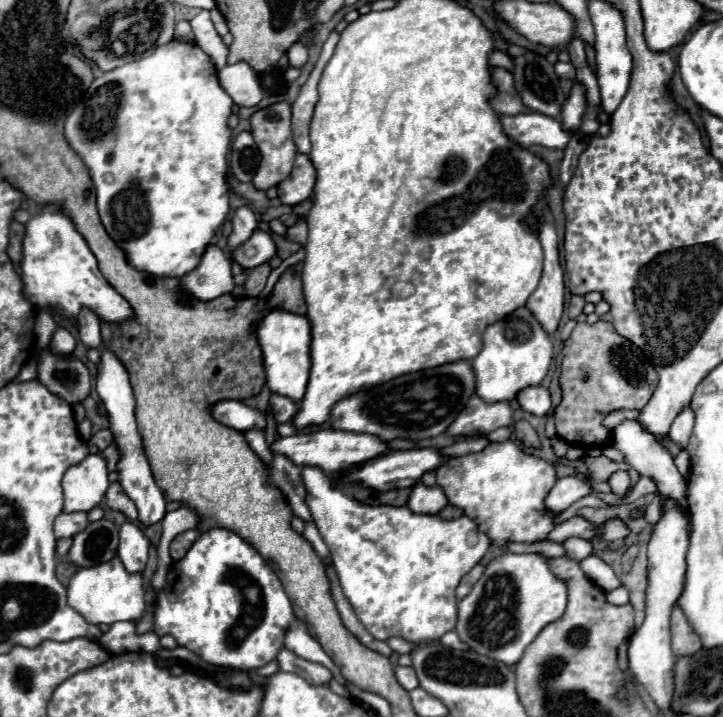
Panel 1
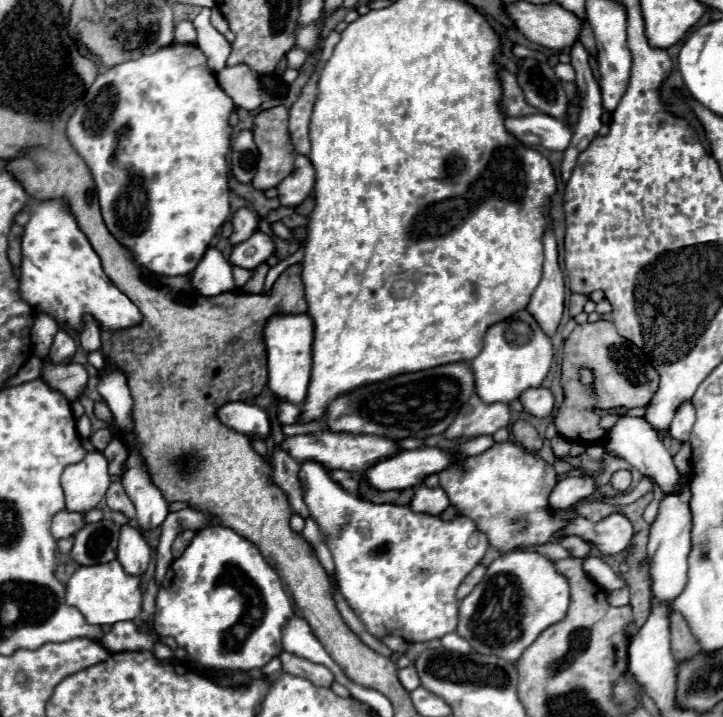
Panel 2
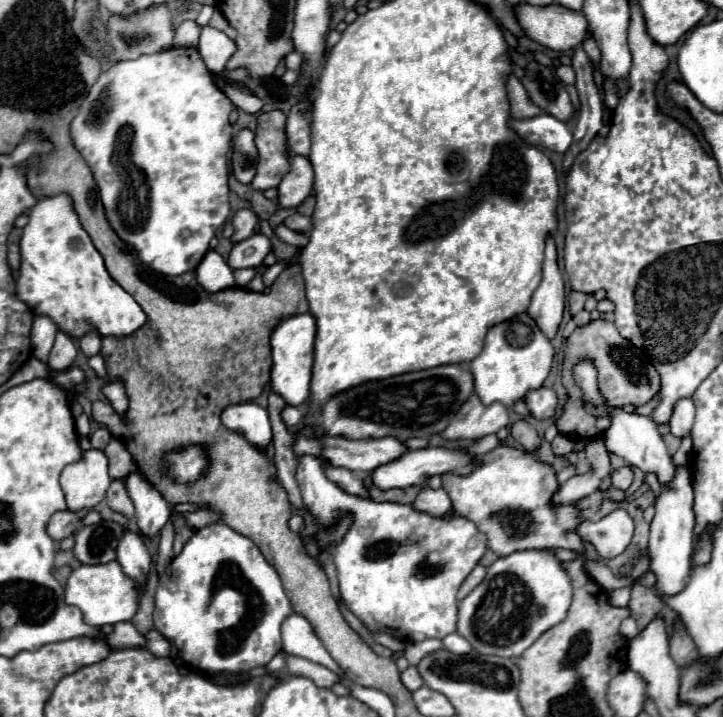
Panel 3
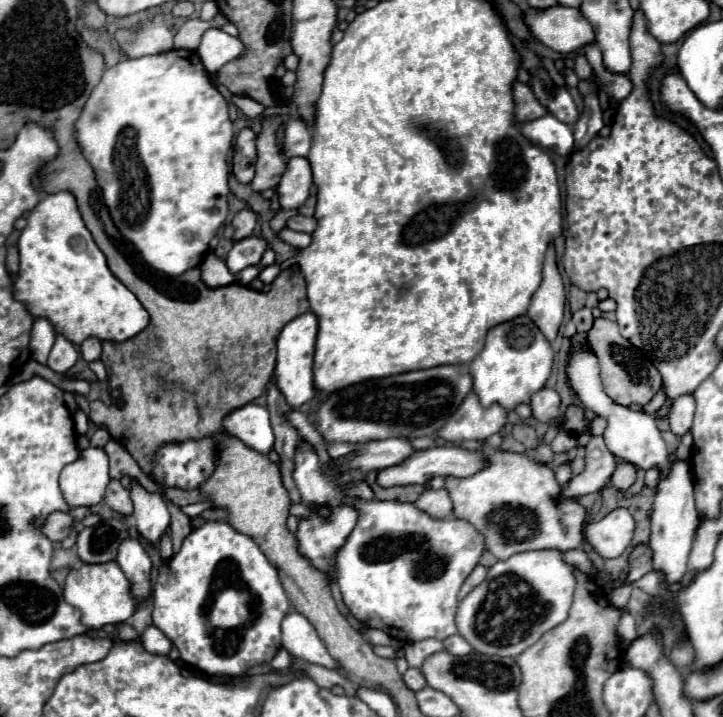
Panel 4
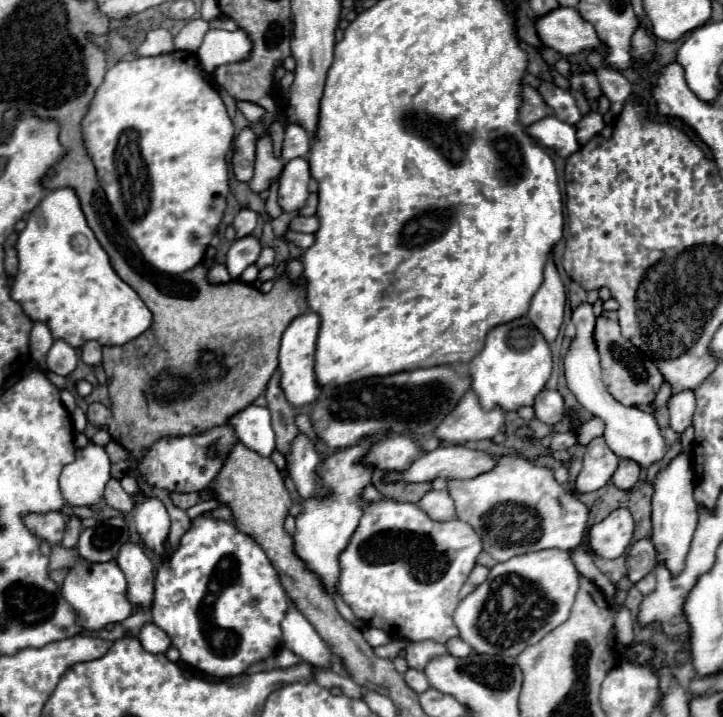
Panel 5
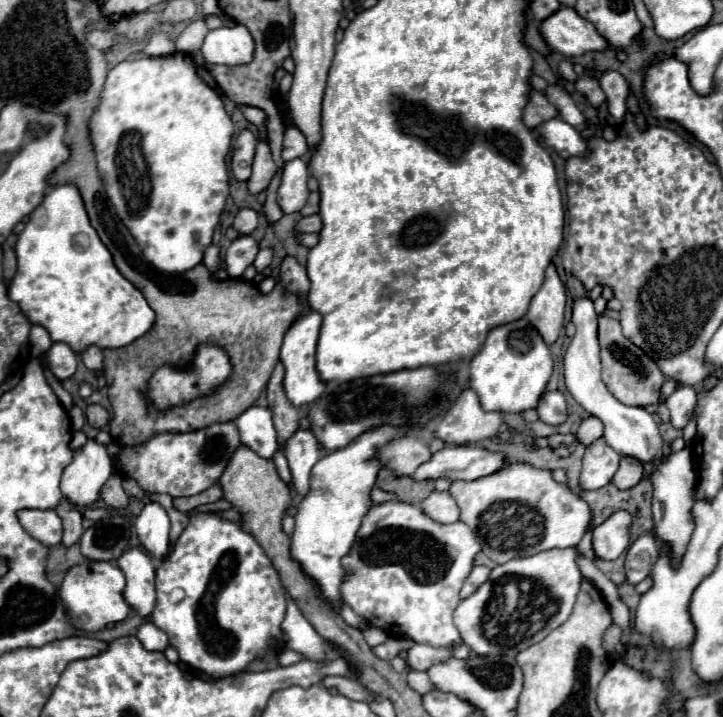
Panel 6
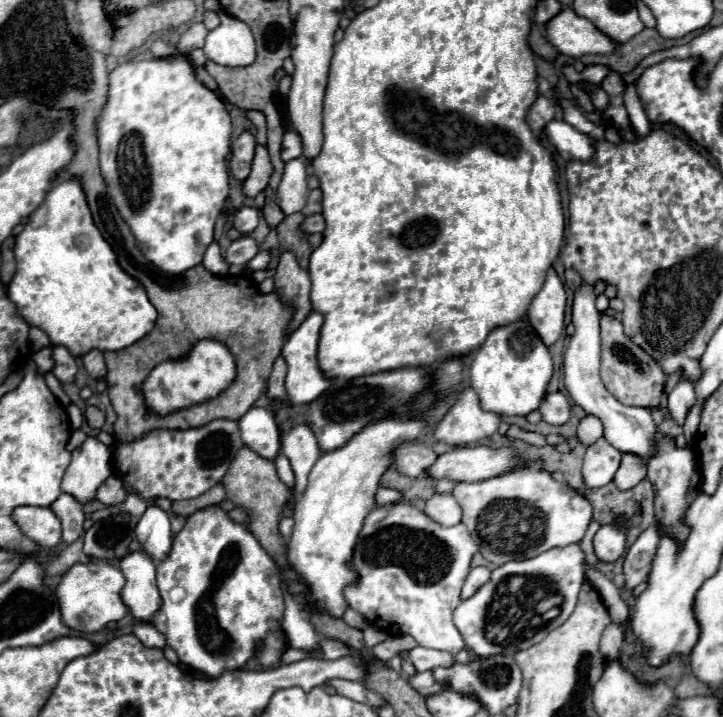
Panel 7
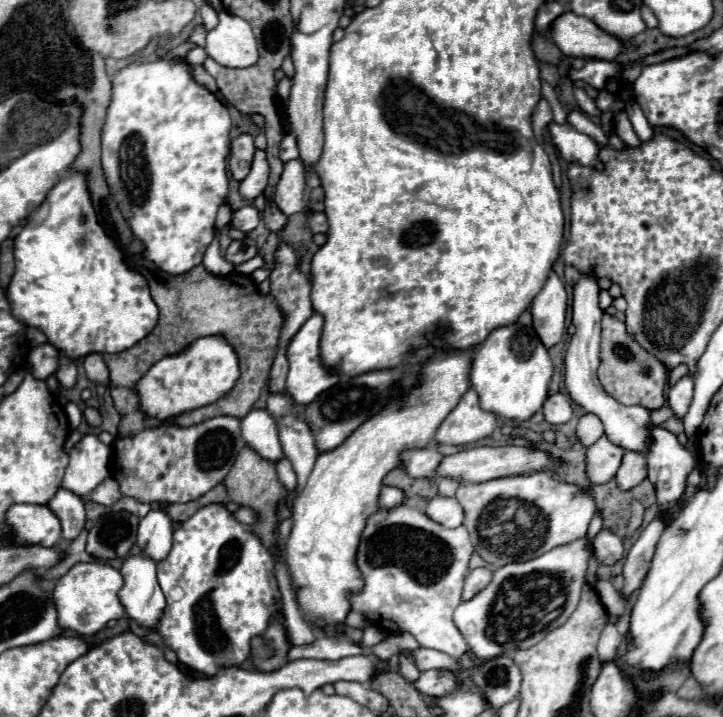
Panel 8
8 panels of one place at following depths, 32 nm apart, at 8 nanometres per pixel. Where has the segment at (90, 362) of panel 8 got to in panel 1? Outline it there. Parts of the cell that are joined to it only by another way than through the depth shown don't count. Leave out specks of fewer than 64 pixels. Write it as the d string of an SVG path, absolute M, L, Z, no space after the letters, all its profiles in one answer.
M82 308L76 320L78 320L78 330L80 330L80 340L84 342L84 346L100 348L102 340L100 340L100 320L98 320L98 316L92 310Z

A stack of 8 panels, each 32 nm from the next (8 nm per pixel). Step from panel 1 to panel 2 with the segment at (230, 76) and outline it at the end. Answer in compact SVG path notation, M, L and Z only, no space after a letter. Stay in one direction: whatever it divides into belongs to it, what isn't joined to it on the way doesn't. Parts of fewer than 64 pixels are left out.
M246 64L226 66L224 70L218 72L218 82L238 108L254 110L262 104L260 84L258 84L254 72Z

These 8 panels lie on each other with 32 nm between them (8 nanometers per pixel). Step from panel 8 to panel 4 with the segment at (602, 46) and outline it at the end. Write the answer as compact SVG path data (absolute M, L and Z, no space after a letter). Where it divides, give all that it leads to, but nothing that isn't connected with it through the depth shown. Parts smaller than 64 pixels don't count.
M560 4L546 10L530 8L522 18L534 40L562 54L578 52L588 42L594 42L592 26L576 8L564 8Z

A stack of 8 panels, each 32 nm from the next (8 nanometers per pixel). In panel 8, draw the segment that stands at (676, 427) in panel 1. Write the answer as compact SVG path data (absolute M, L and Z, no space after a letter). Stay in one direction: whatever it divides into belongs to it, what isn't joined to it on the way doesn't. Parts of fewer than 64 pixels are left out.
M684 376L668 390L668 406L672 408L674 416L680 420L686 416L688 406L692 402L692 388L694 388L692 376Z

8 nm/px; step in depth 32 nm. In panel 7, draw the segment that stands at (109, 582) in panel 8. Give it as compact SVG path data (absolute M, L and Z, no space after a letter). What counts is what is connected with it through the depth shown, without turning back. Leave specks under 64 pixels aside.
M90 560L88 564L72 566L60 580L56 588L56 596L60 600L62 620L72 630L80 630L84 634L92 634L102 630L108 622L118 622L128 614L126 604L120 598L120 590L124 588L124 576L118 566L106 560Z

